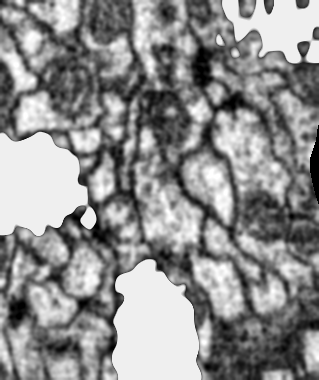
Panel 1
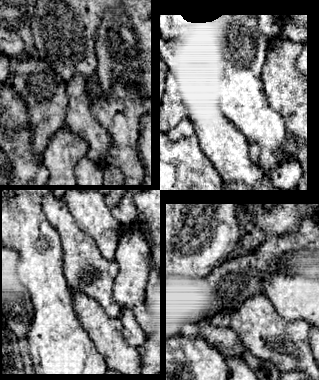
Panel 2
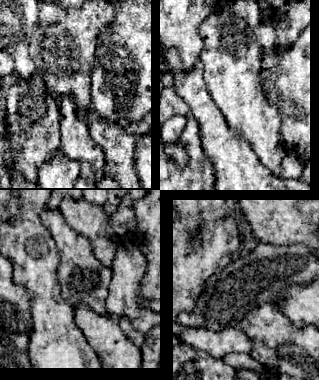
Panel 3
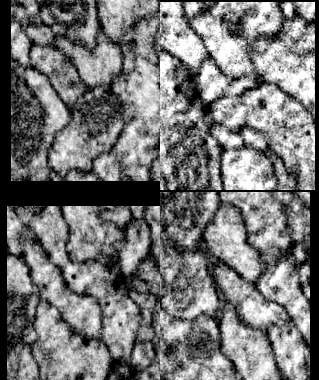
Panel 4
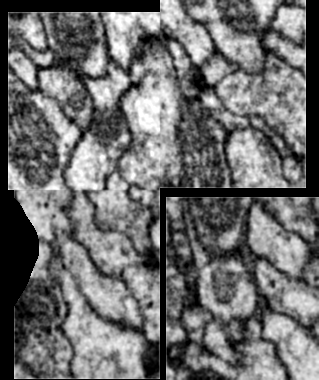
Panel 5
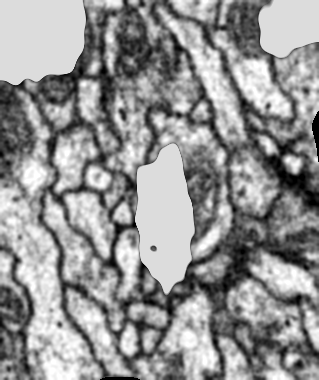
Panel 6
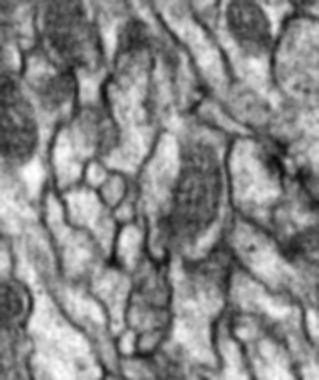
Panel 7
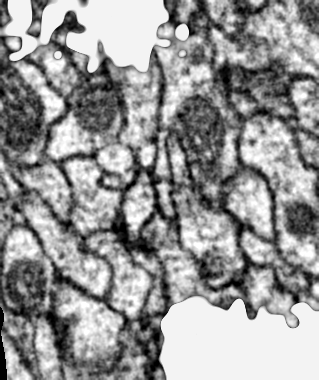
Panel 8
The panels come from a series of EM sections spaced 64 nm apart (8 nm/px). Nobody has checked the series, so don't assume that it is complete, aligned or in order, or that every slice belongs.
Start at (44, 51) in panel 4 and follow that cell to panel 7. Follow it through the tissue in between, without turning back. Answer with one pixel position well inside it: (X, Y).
(58, 92)

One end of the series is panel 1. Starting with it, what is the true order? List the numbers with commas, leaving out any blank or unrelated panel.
1, 8, 4, 5, 7, 6, 2, 3

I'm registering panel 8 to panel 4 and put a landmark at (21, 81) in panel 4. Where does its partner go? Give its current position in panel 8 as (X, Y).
(17, 80)

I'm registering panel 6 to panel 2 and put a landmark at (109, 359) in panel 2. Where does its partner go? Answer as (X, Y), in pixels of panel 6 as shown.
(107, 365)

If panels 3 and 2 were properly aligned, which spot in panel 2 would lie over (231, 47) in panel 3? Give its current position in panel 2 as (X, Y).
(235, 54)

